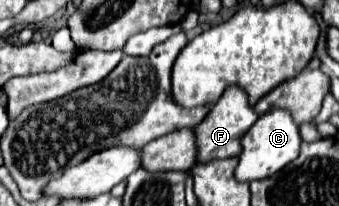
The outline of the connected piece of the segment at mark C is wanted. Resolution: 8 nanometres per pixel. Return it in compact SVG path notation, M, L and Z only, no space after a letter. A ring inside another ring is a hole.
M271 110L257 118L257 122L249 128L249 132L243 136L239 164L235 168L235 180L237 182L253 182L253 180L265 180L285 168L289 162L293 162L299 156L301 136L299 126L293 122L291 114L287 110Z

